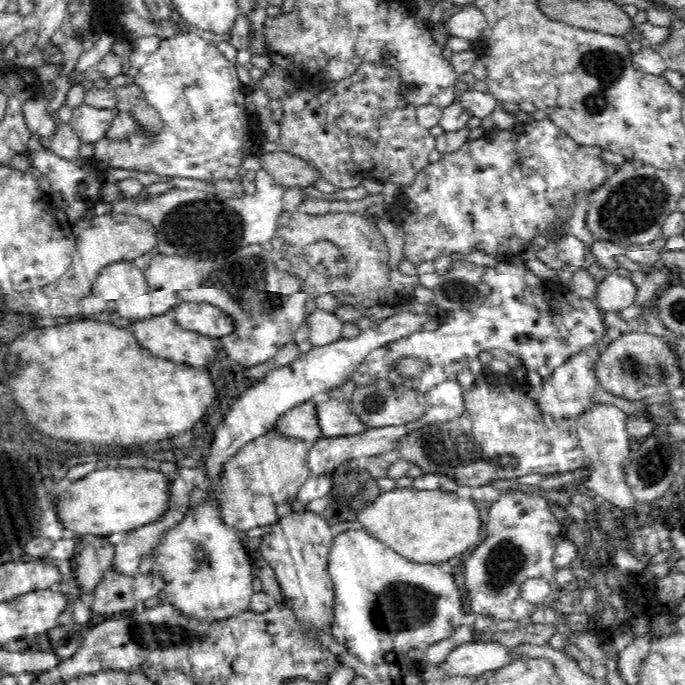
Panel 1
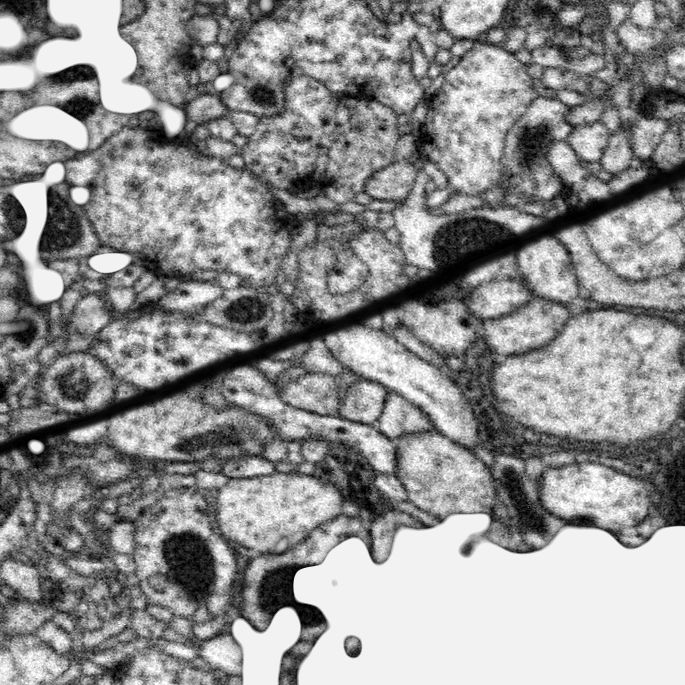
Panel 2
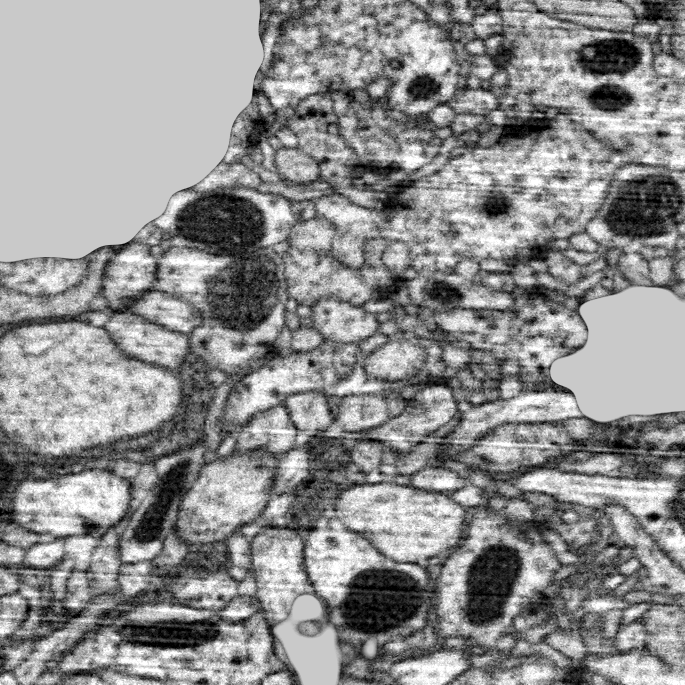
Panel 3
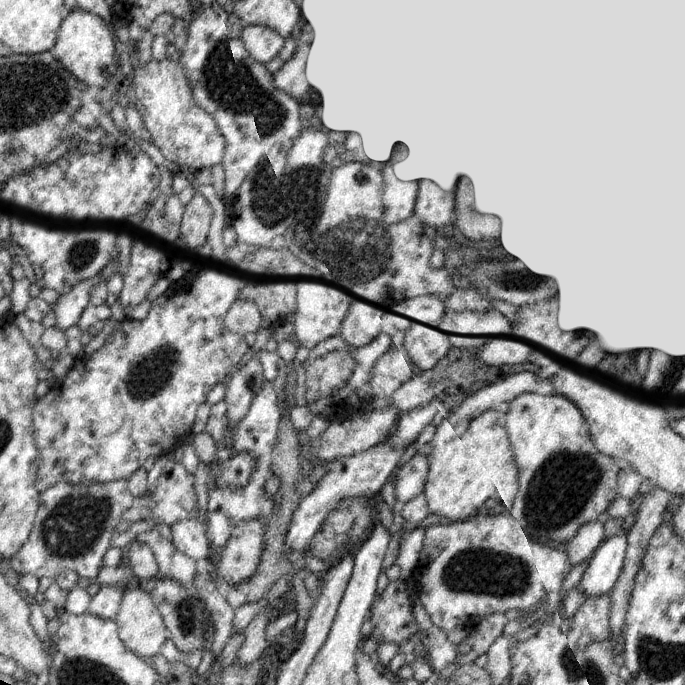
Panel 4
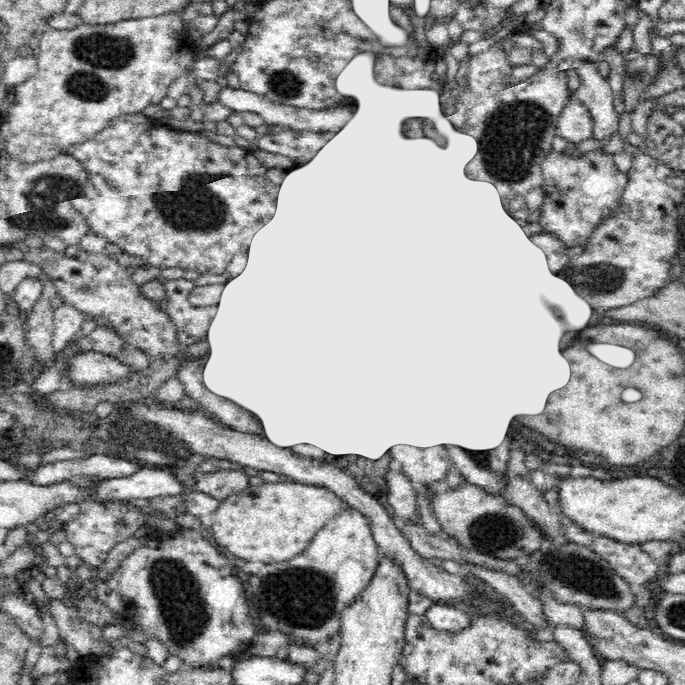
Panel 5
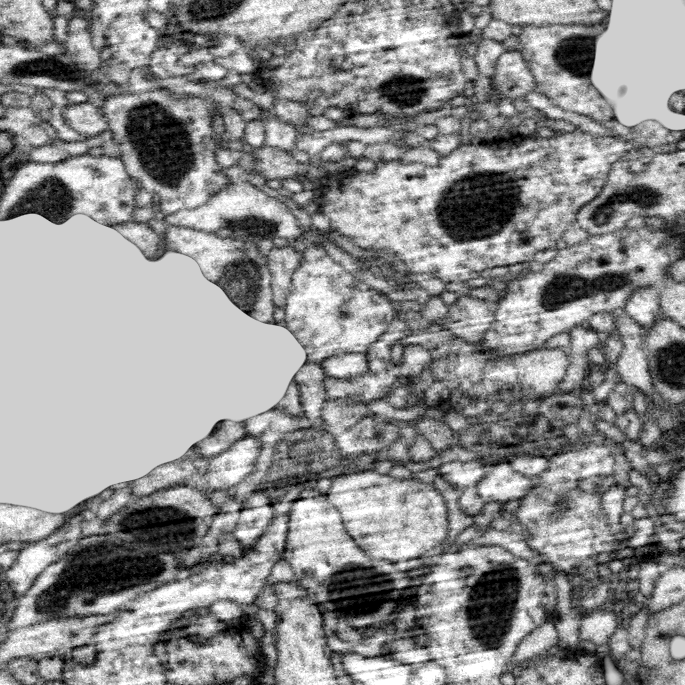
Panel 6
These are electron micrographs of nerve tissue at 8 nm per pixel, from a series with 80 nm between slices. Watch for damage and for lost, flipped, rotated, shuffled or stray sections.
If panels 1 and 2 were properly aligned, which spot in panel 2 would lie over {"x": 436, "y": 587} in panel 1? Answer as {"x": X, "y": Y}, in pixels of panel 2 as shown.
{"x": 259, "y": 579}

